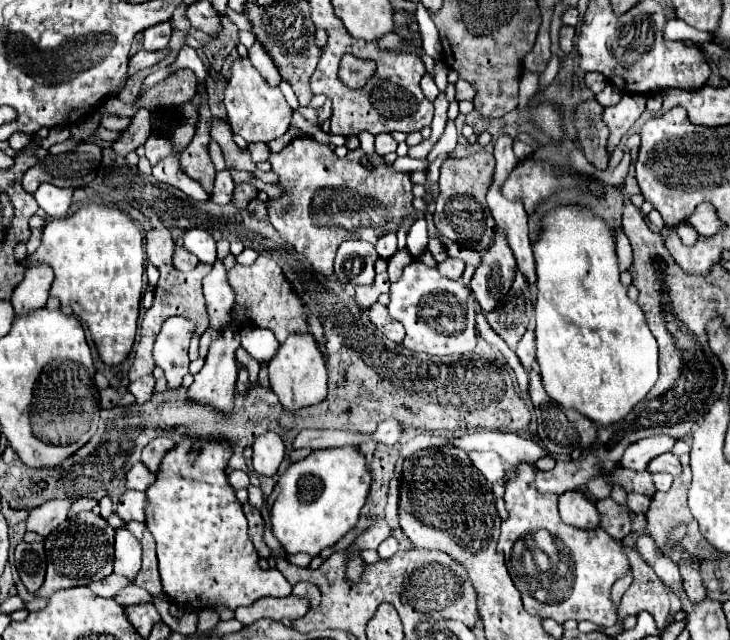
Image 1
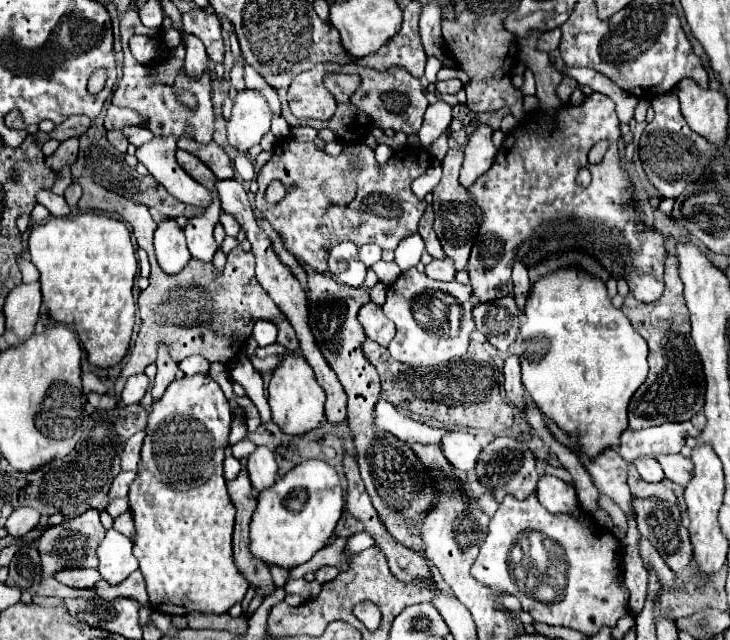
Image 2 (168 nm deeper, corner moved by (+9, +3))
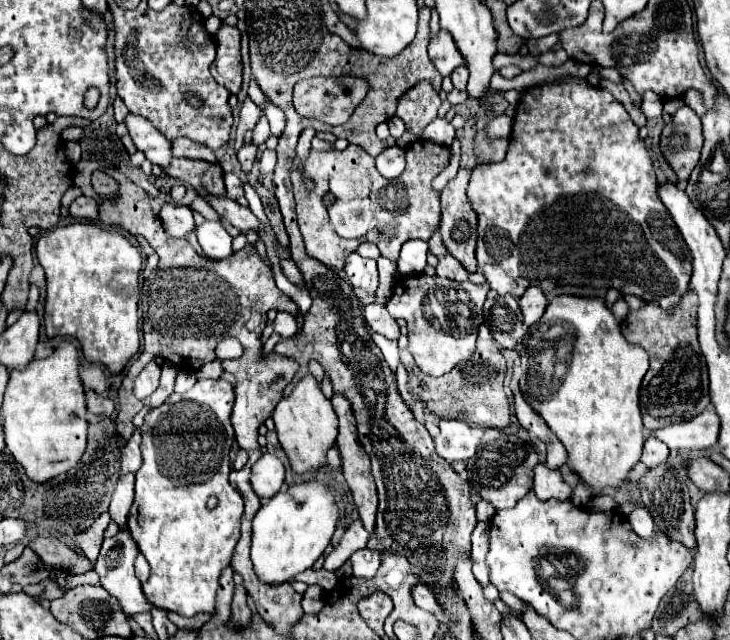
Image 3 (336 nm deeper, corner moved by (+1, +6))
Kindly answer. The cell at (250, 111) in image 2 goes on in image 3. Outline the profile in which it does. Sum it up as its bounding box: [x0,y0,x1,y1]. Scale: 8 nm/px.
[238,141,258,173]

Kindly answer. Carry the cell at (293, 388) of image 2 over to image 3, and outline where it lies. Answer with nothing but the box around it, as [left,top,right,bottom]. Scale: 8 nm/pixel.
[272,373,338,475]

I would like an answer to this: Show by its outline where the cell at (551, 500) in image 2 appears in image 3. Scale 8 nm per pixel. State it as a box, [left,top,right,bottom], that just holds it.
[532,463,574,501]

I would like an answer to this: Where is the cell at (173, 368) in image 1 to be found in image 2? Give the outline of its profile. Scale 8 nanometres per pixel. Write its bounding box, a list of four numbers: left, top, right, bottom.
[150,344,178,400]

